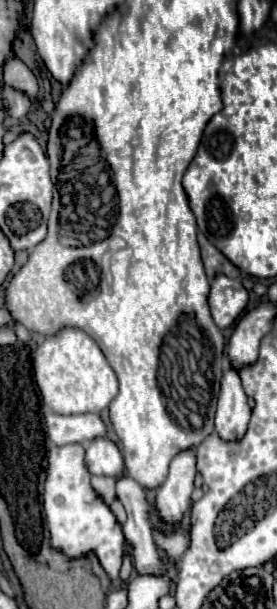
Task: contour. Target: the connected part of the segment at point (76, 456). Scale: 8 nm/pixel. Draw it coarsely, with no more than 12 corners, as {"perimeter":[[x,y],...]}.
{"perimeter":[[84,447],[48,451],[52,547],[94,551],[112,581],[122,527],[90,485]]}

